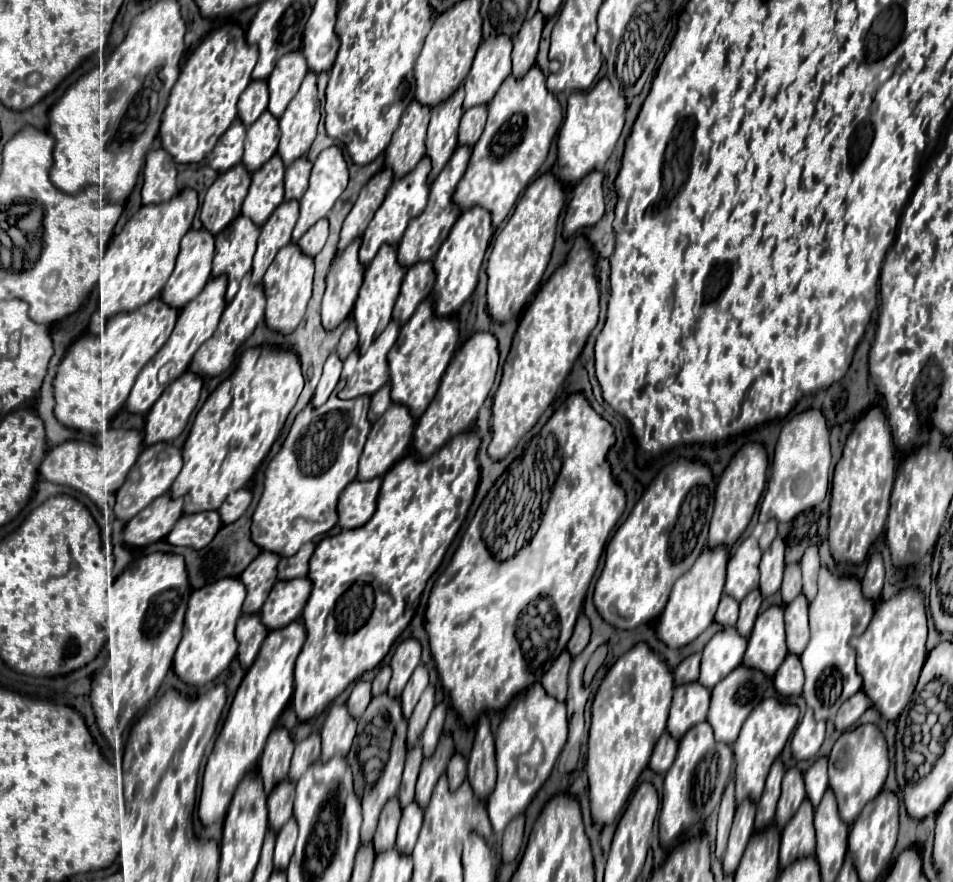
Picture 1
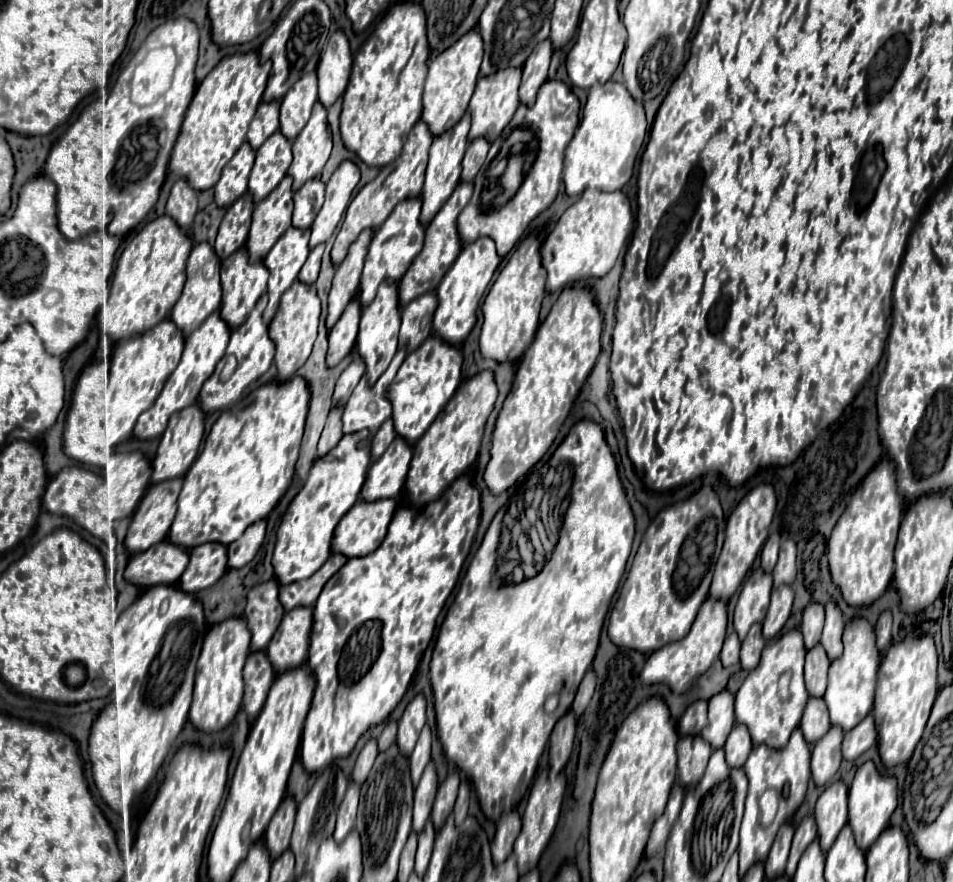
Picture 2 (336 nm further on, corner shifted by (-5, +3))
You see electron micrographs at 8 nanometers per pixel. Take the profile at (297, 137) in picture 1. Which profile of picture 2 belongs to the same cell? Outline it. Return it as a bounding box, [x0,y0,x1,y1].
[289,101,331,191]

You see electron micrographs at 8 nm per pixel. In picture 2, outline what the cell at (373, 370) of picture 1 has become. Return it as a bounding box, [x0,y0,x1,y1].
[343,349,407,435]

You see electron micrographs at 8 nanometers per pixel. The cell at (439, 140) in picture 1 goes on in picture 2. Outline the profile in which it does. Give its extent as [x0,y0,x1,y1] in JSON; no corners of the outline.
[421,113,471,225]

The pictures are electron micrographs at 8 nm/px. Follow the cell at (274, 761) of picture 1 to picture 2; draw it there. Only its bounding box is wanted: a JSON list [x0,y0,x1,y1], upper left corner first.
[265,795,295,859]

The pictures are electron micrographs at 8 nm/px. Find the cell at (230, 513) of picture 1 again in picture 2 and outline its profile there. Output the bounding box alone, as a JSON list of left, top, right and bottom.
[227,521,265,567]

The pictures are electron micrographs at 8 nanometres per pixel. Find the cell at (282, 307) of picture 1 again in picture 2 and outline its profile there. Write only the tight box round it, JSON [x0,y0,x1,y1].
[269,281,321,381]

